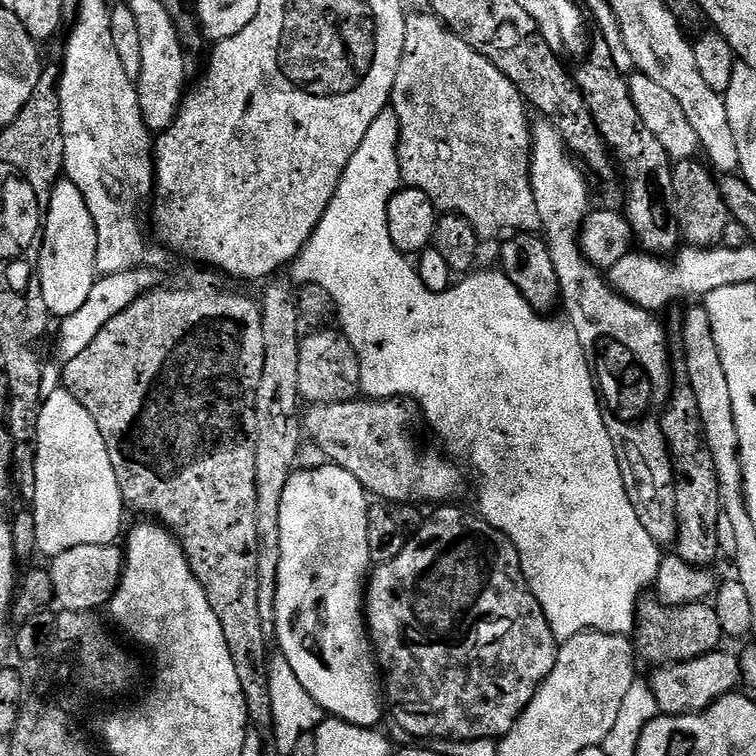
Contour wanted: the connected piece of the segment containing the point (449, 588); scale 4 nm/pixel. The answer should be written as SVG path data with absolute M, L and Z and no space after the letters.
M440 506L433 516L425 519L415 536L407 541L405 548L393 561L379 565L371 573L366 585L366 623L374 649L374 655L386 685L386 700L393 704L392 716L408 736L421 736L424 740L496 740L503 738L518 722L518 718L530 706L540 683L554 670L558 641L546 622L546 614L534 598L524 577L522 562L516 547L494 526L485 522L479 514L472 516L460 508Z

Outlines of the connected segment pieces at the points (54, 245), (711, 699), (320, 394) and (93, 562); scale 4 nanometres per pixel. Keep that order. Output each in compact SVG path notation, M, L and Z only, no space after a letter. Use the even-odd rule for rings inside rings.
M61 178L52 191L40 251L40 289L53 317L75 314L86 303L86 297L90 290L94 290L94 282L98 279L97 254L98 234L94 230L94 218L90 218L90 210L86 206L86 198L82 198L82 190L78 190L74 182Z
M717 650L690 662L665 664L657 667L650 676L654 700L665 716L685 716L691 712L704 712L723 696L737 691L742 684L740 656L737 653Z
M316 330L313 336L305 335L300 341L298 354L298 390L301 401L309 405L337 404L355 400L361 395L360 363L354 346L344 337L343 331Z
M103 544L102 546L74 546L66 550L66 554L51 557L46 571L54 584L54 604L60 612L91 612L96 608L103 609L116 593L120 584L120 575L124 573L124 554L116 544Z

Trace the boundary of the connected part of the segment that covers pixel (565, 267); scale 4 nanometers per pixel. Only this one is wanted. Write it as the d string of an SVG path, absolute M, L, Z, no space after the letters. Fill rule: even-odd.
M547 118L538 120L532 124L532 189L540 215L542 235L548 241L550 262L554 262L554 270L560 279L562 308L568 311L567 323L571 324L574 334L578 334L578 342L582 342L586 358L592 365L604 409L606 430L614 442L620 467L624 470L624 485L632 497L634 514L638 514L638 522L646 526L646 534L650 534L654 543L672 546L675 545L678 534L676 472L672 468L672 455L668 452L660 420L668 404L674 377L672 368L668 365L668 344L664 341L664 328L656 321L659 319L653 313L642 310L625 296L619 296L608 283L607 275L584 256L580 248L580 230L590 211L585 169L577 163L573 153L568 151L568 144L556 129L555 123Z

